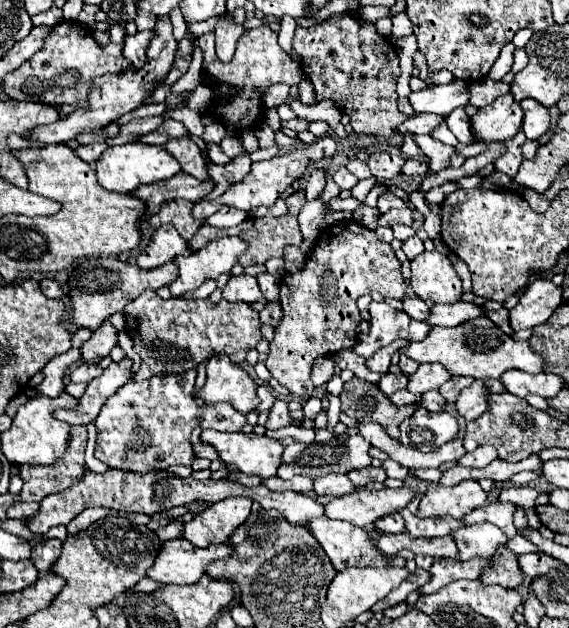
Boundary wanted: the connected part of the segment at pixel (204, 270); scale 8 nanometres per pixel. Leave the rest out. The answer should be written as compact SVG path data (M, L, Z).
M222 237L188 257L176 257L180 277L170 283L170 291L178 297L184 291L198 289L208 279L218 279L222 273L230 273L238 259L248 251L248 243L240 237Z

